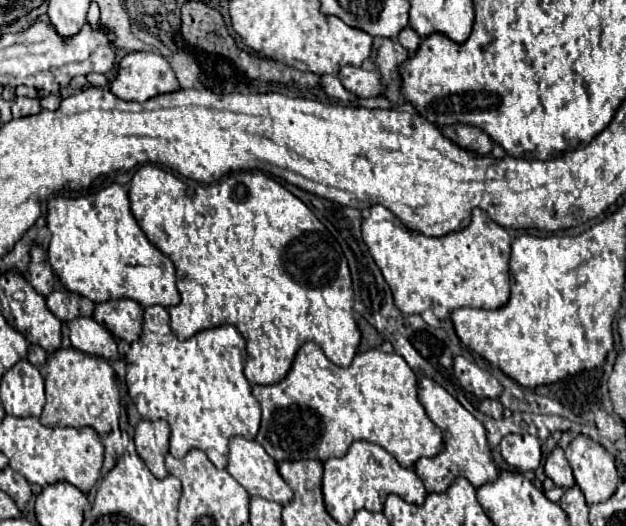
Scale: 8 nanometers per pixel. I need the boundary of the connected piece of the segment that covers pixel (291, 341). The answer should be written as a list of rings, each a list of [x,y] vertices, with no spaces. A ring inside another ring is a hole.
[[[145,164],[133,174],[131,188],[129,188],[129,200],[131,200],[131,212],[137,220],[137,224],[141,226],[141,230],[145,232],[145,236],[149,238],[149,242],[155,244],[175,264],[177,290],[181,294],[181,302],[177,306],[169,308],[169,316],[171,316],[171,330],[175,332],[175,336],[179,340],[187,340],[207,328],[215,328],[215,326],[223,326],[223,324],[235,326],[247,342],[249,356],[247,356],[247,364],[245,364],[245,376],[251,384],[277,384],[279,380],[283,380],[293,364],[297,350],[305,342],[315,342],[317,346],[321,346],[325,356],[337,366],[351,364],[353,356],[357,354],[361,334],[359,334],[359,328],[353,318],[353,286],[351,286],[351,274],[349,274],[345,254],[333,236],[329,242],[329,230],[315,218],[315,214],[297,196],[293,196],[287,188],[283,188],[279,182],[265,176],[263,172],[237,172],[229,178],[223,178],[221,182],[215,182],[213,186],[211,184],[195,184],[195,182],[183,182],[159,166]]]

